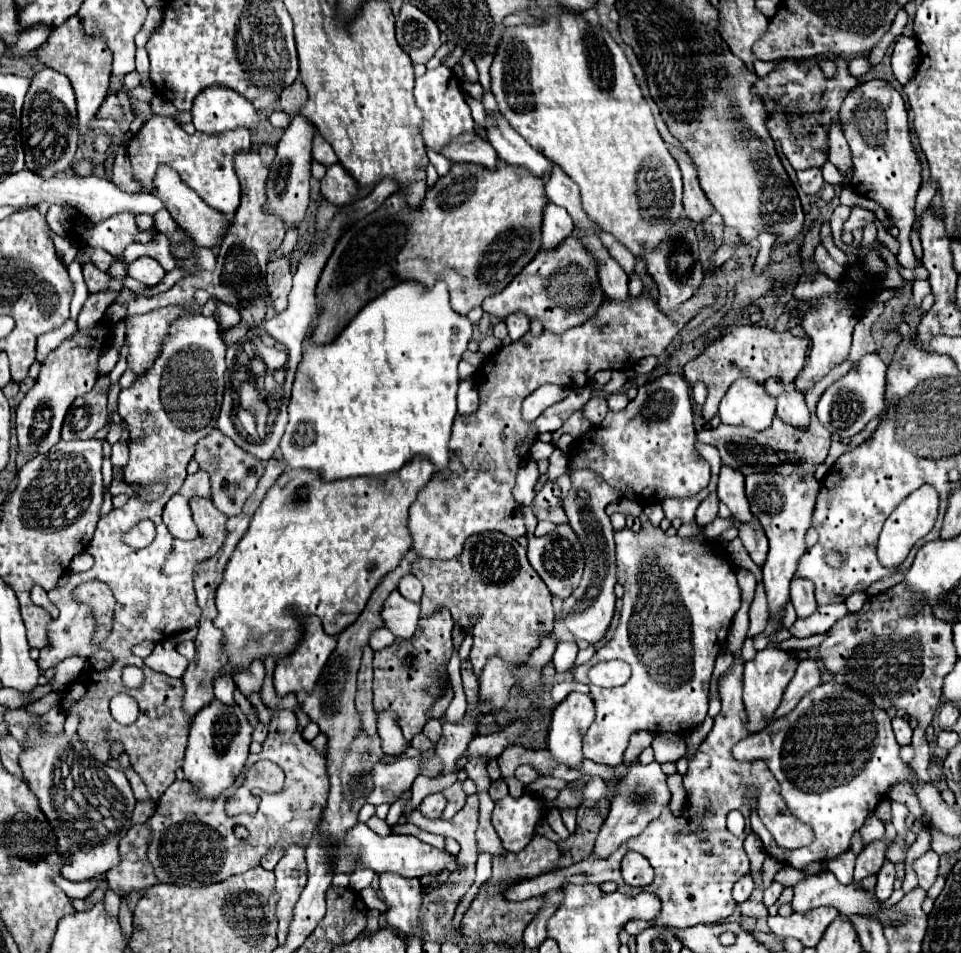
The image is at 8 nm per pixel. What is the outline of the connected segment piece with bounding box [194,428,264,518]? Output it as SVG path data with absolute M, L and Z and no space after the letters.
M214 428L204 440L198 442L194 460L200 464L202 470L206 470L210 474L212 502L228 518L230 516L238 516L242 512L242 506L244 506L246 498L256 490L256 484L258 484L260 476L264 474L264 462L260 458L248 454L246 450L240 450L218 428Z

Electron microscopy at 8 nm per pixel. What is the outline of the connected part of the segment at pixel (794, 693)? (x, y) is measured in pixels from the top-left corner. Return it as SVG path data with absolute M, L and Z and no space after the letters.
M814 658L800 660L798 670L796 670L796 676L788 684L786 694L784 694L784 700L782 700L782 704L780 704L774 720L782 718L788 712L792 712L792 708L796 708L796 704L802 700L802 696L808 694L818 684L820 684L820 668L818 668L818 662Z

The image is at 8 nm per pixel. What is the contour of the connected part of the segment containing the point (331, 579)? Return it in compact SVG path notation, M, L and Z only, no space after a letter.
M424 458L408 462L408 466L388 474L388 478L320 482L320 474L312 474L312 470L282 472L252 516L250 528L236 546L216 592L218 616L214 626L224 632L224 652L228 654L228 666L224 670L232 674L234 666L246 668L254 658L264 660L266 654L272 654L278 660L290 654L302 636L302 616L324 616L328 634L338 634L350 626L364 610L372 590L412 548L408 508L430 476L432 462L424 462Z

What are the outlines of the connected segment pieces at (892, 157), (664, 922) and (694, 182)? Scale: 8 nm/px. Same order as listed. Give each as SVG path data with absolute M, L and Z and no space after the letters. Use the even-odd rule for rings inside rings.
M870 80L862 82L858 88L848 94L844 106L840 110L844 118L844 136L850 144L852 158L854 158L854 176L852 184L860 196L866 196L884 206L888 216L894 220L896 228L900 230L898 242L898 262L902 268L916 268L922 262L914 256L910 246L910 230L916 220L914 206L916 194L922 184L922 166L920 158L910 140L910 124L904 98L898 90L894 90L884 80Z
M736 664L734 670L720 678L720 696L722 696L722 710L714 718L714 726L710 734L702 740L694 756L688 764L688 774L684 778L686 786L686 806L682 816L672 816L668 806L662 810L662 816L648 824L648 828L638 838L630 838L624 842L610 858L598 860L590 854L586 860L544 872L536 878L522 880L512 884L504 896L510 902L528 900L534 896L544 896L548 890L562 888L566 884L602 884L606 880L614 880L618 884L618 892L636 896L640 892L652 892L660 898L660 914L656 920L632 920L626 922L624 930L630 936L640 934L648 926L676 926L688 928L696 924L718 924L728 918L736 910L736 902L732 900L732 886L750 872L748 856L744 852L744 838L750 834L750 806L746 804L746 794L754 788L756 806L759 806L759 815L768 831L777 844L783 848L794 850L808 846L814 838L812 828L788 810L784 798L780 798L780 784L776 782L774 774L770 772L764 762L738 762L732 758L732 744L748 736L746 728L746 712L742 706L742 664ZM730 810L740 810L744 814L745 830L742 836L730 834L726 828L726 816ZM630 852L640 852L656 872L656 878L650 886L632 888L622 880L620 862Z
M680 150L680 156L676 156L676 162L678 162L678 166L682 170L682 178L684 178L684 214L692 222L700 224L714 212L714 206L708 202L704 190L698 184L696 168L694 168L690 156L684 150Z

